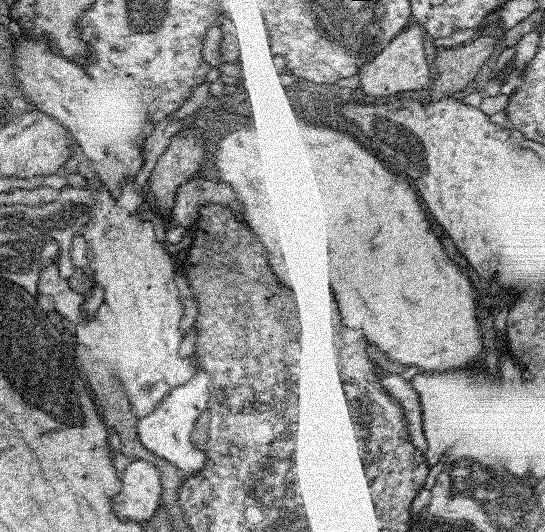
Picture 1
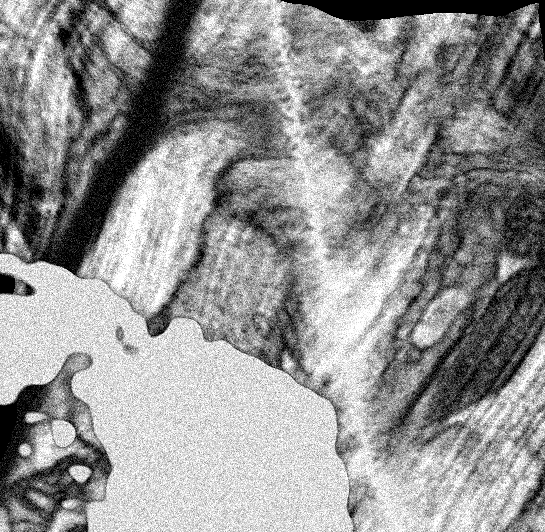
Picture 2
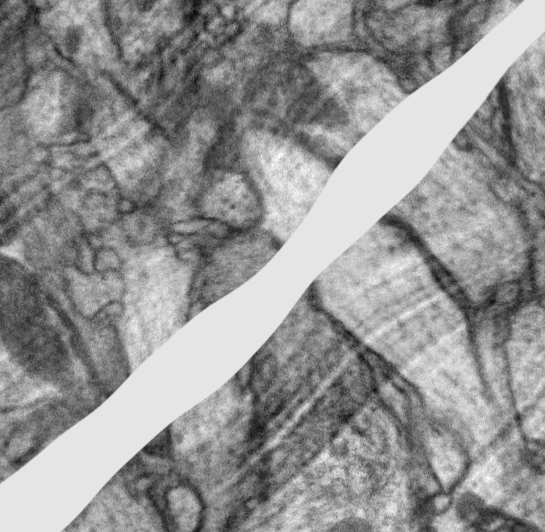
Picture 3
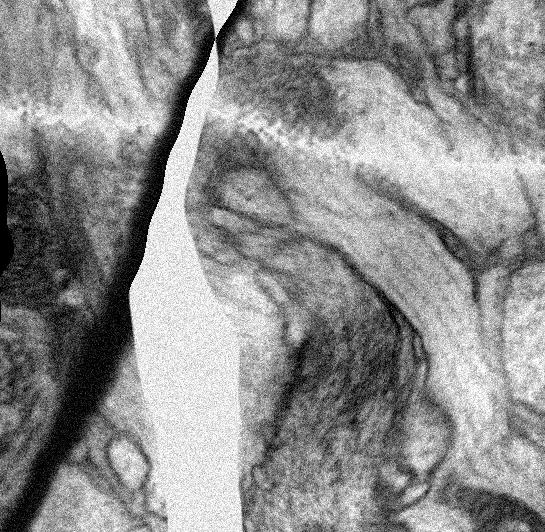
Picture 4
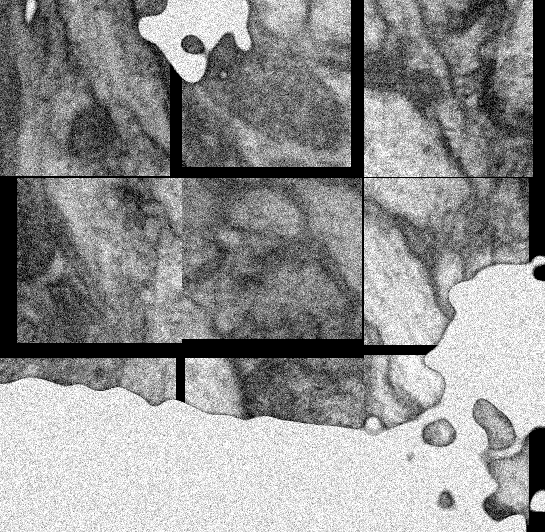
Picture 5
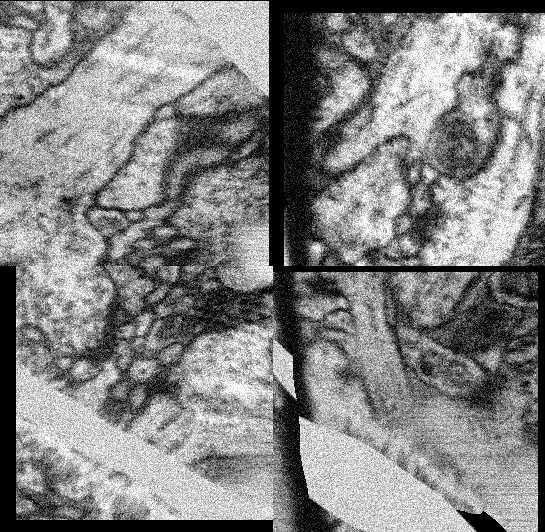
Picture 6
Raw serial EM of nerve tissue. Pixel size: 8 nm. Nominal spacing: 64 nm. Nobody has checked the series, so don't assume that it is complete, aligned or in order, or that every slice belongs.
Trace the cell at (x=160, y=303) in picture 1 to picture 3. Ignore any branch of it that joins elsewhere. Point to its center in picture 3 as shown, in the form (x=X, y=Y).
(x=152, y=326)

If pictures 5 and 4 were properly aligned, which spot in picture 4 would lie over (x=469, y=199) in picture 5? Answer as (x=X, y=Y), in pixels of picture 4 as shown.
(x=529, y=218)

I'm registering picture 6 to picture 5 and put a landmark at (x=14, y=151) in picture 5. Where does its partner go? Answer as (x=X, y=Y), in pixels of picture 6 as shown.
(x=534, y=181)

